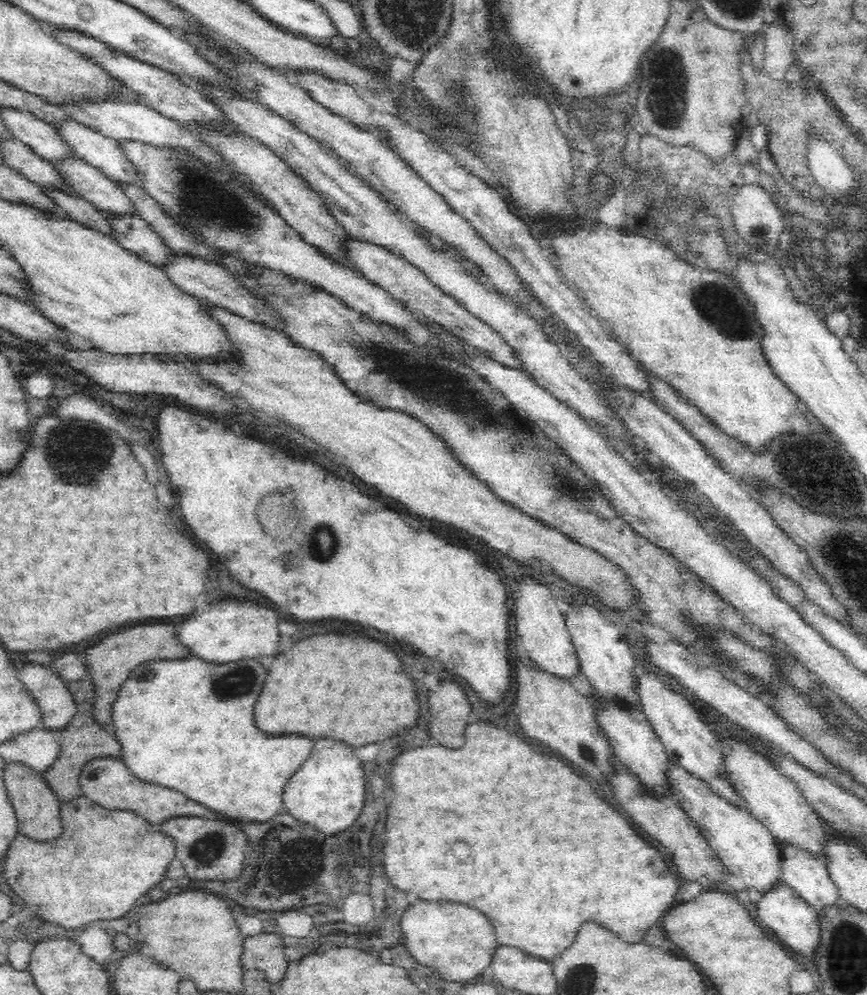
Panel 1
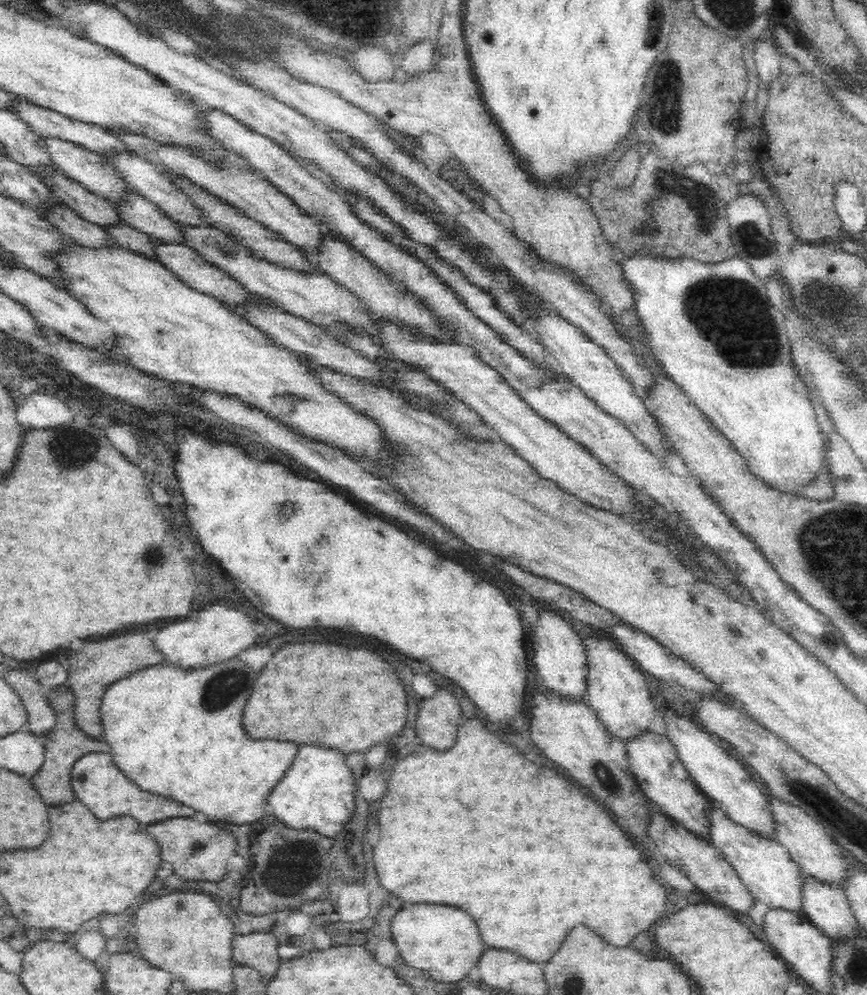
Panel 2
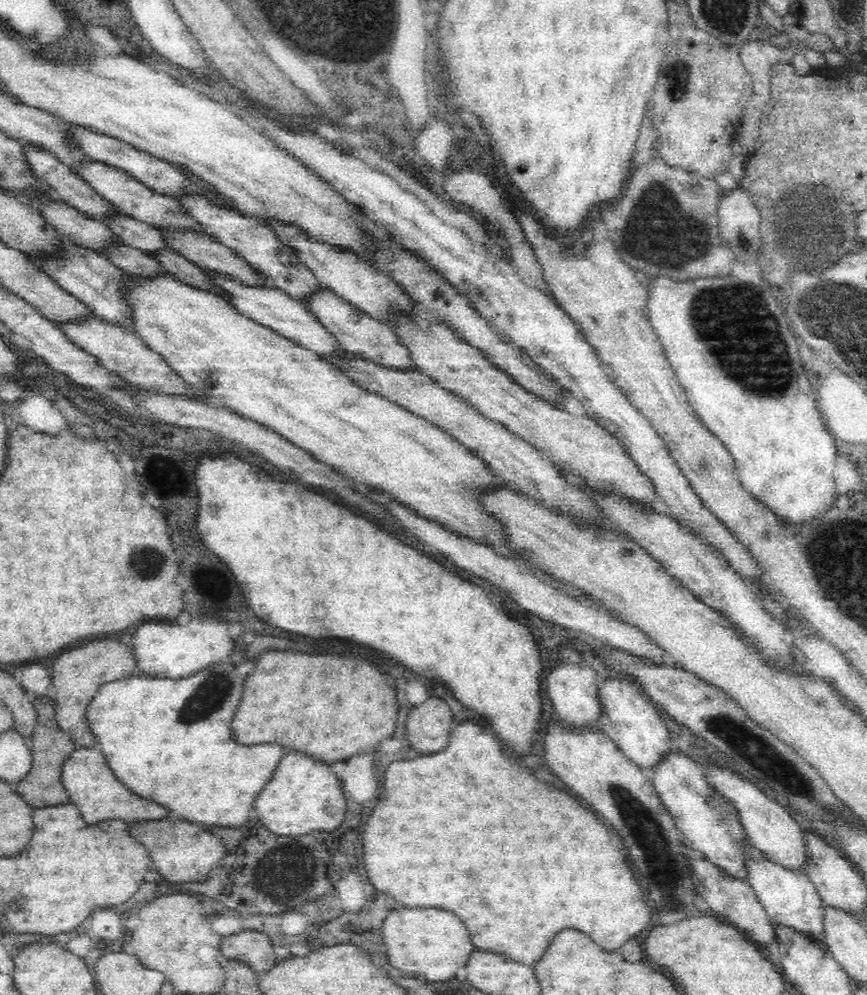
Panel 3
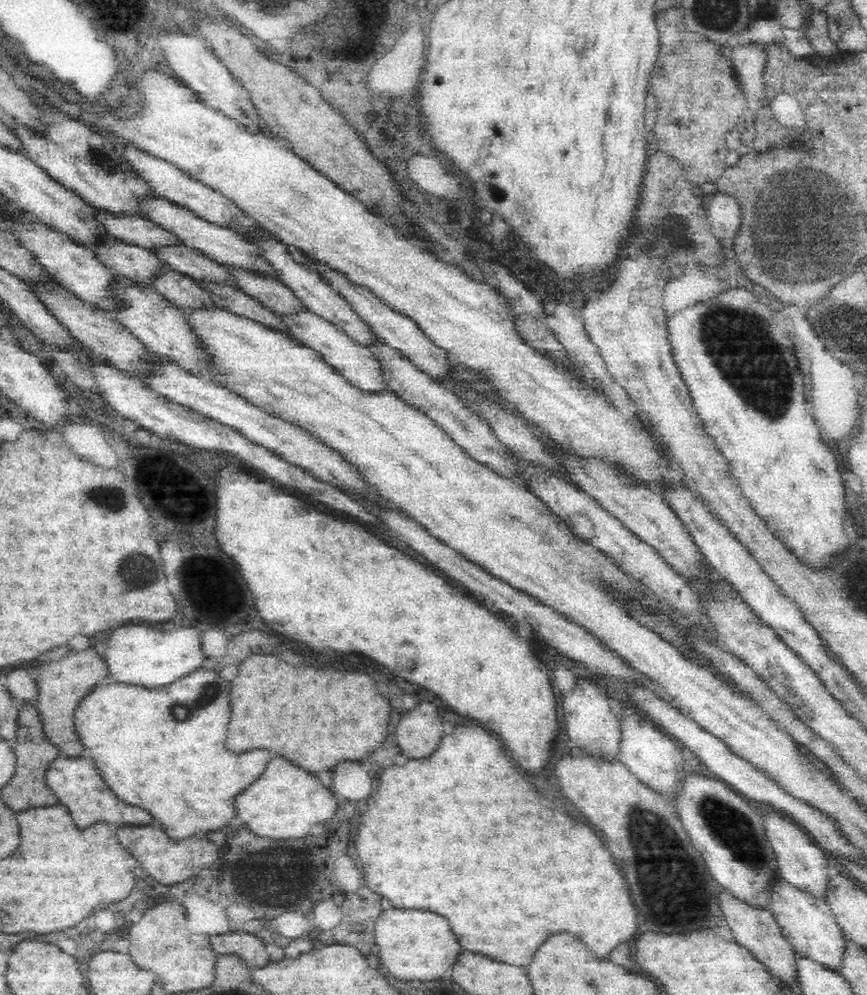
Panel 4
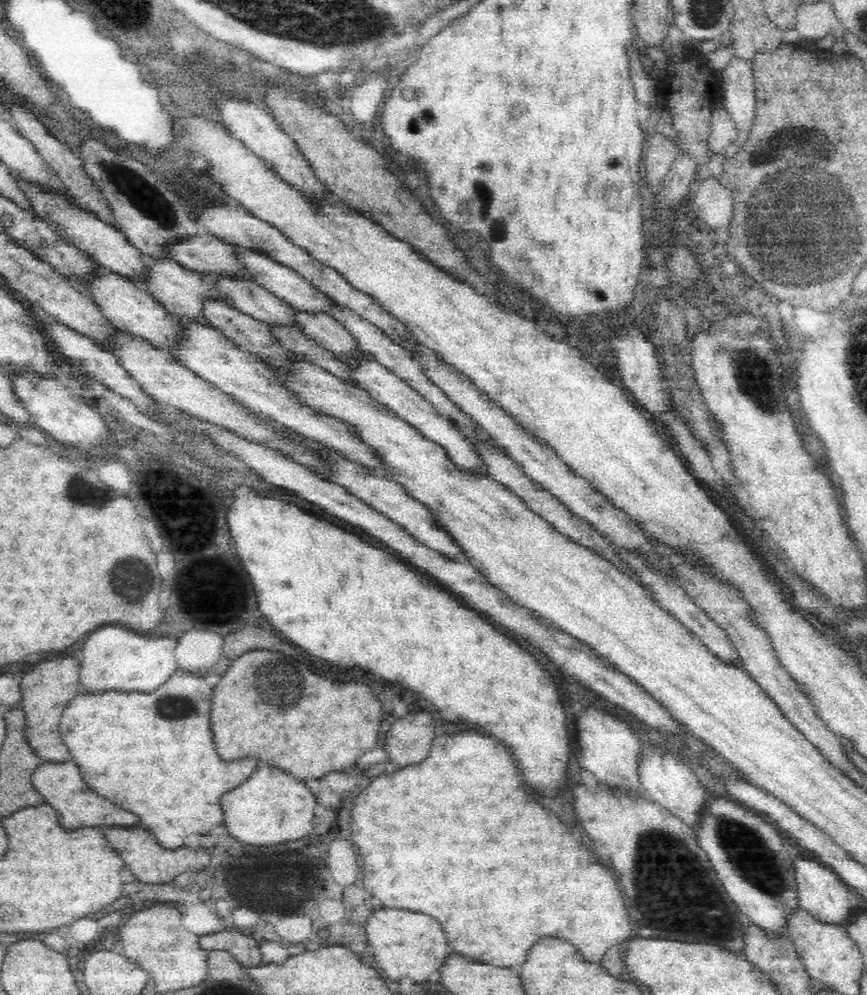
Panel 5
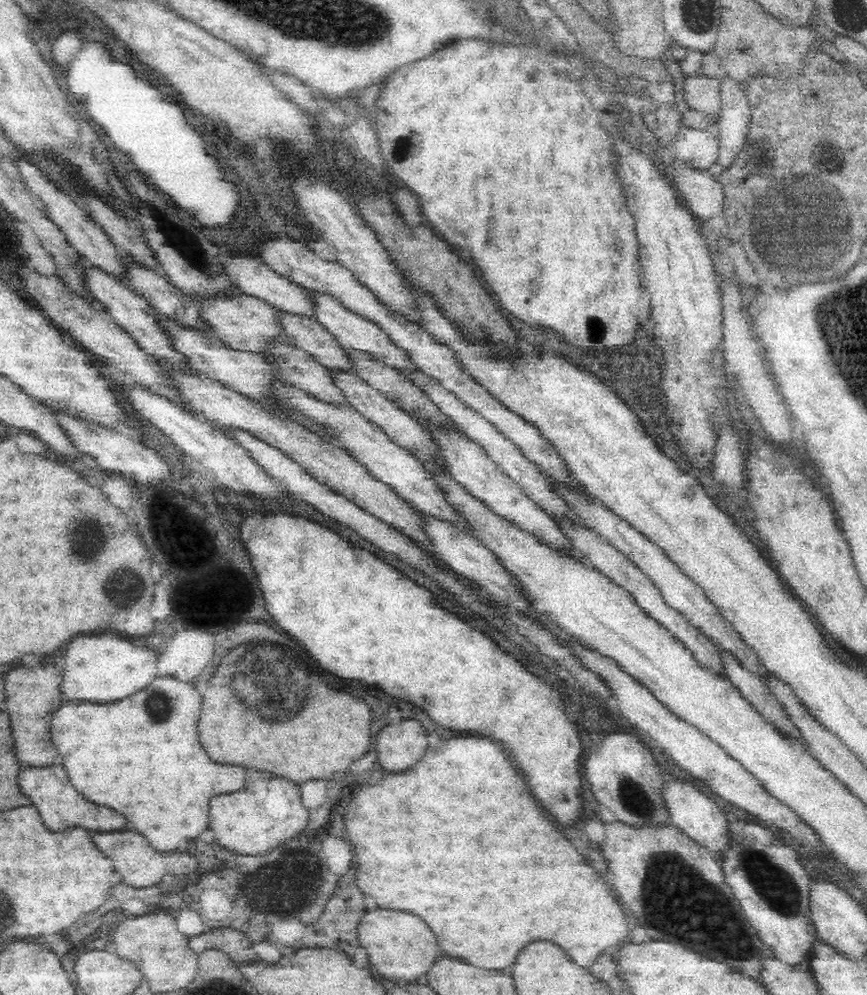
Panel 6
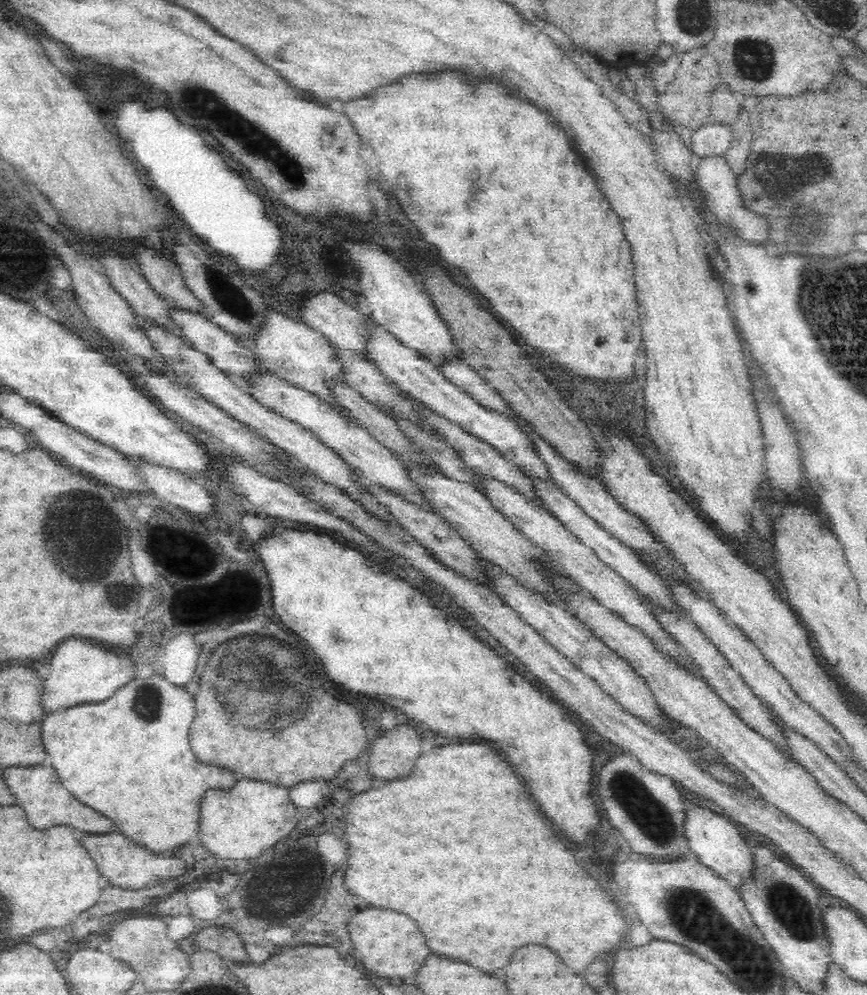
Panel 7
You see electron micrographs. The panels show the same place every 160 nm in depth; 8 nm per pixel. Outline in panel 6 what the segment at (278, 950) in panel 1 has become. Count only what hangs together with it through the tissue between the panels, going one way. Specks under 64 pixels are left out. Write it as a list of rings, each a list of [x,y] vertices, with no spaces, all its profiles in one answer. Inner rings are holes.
[[[212,924],[206,932],[188,938],[187,946],[196,955],[207,949],[218,950],[237,965],[246,963],[246,960],[250,962],[257,960],[256,952],[251,948],[248,940],[236,930]]]

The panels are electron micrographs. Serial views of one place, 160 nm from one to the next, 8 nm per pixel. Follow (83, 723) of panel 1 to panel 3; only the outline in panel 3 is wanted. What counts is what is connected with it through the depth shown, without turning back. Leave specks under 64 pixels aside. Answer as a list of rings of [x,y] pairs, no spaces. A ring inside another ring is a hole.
[[[50,693],[30,699],[30,706],[34,709],[34,723],[31,732],[24,738],[28,753],[30,753],[30,770],[15,781],[12,788],[12,791],[32,809],[69,802],[66,791],[60,783],[60,764],[75,748],[70,743],[68,735],[56,727],[54,719],[52,719],[50,700]]]

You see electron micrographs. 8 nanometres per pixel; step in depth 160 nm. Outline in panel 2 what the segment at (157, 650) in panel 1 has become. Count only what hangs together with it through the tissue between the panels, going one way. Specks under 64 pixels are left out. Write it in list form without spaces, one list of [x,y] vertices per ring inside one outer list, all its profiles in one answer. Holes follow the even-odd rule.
[[[142,633],[118,636],[104,642],[86,642],[76,656],[70,656],[66,666],[66,678],[63,685],[72,696],[72,714],[70,719],[78,731],[91,739],[103,741],[102,725],[98,716],[98,702],[104,688],[114,681],[126,678],[136,671],[158,665],[160,655],[152,649],[150,640]]]

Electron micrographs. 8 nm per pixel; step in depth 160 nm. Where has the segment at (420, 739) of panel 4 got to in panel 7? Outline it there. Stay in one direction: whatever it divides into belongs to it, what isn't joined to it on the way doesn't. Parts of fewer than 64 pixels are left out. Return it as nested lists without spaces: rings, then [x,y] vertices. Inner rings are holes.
[[[396,726],[372,742],[368,772],[374,778],[400,780],[412,770],[414,758],[420,754],[418,750],[420,738],[416,732],[406,726]]]

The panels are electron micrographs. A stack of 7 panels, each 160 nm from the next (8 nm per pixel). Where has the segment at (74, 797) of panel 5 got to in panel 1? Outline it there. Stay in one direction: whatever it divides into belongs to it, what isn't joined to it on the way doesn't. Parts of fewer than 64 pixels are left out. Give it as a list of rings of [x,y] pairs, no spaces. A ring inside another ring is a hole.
[[[96,756],[82,765],[77,776],[82,796],[106,811],[132,811],[153,824],[181,816],[216,818],[216,811],[204,808],[178,791],[142,783],[128,771],[117,756]]]

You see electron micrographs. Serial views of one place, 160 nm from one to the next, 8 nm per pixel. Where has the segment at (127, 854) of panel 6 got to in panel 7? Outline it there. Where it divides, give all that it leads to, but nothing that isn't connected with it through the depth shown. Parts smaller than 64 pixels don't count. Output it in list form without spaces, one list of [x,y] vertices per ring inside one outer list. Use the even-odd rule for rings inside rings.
[[[82,834],[80,844],[88,850],[92,860],[100,870],[100,876],[104,876],[112,886],[126,887],[134,890],[144,889],[150,880],[162,879],[162,876],[170,878],[180,876],[184,872],[184,862],[170,856],[166,858],[164,854],[154,854],[138,844],[132,844],[126,840],[122,834],[106,834],[106,836],[94,836],[94,834]]]

